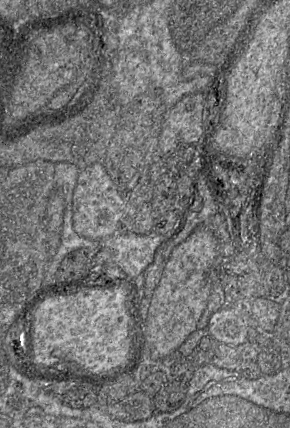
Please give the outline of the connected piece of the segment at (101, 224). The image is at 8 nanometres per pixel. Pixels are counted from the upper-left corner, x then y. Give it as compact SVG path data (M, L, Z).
M103 161L80 170L73 193L73 226L76 233L88 239L102 239L117 233L118 223L128 213L128 205L109 176Z

